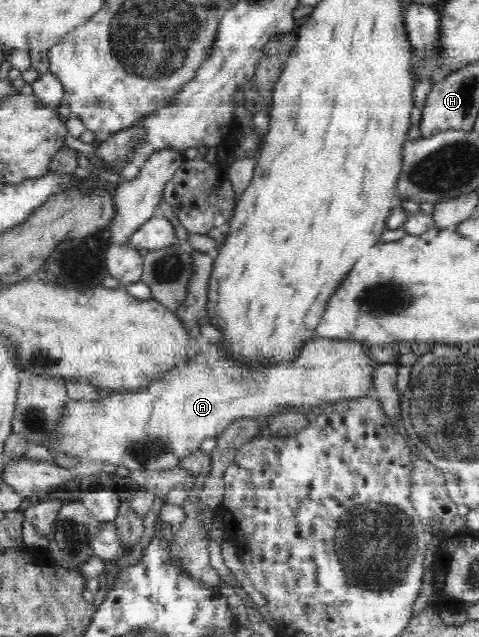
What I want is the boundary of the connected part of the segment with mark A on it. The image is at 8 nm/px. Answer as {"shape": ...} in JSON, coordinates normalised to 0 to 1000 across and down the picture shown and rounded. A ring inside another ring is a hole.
{"shape":[[[649,534],[649,540],[641,540],[641,546],[633,546],[633,553],[624,557],[624,565],[616,565],[616,571],[562,571],[557,578],[499,578],[499,571],[491,571],[486,565],[474,565],[474,559],[466,559],[466,553],[457,553],[457,546],[449,546],[449,540],[438,540],[436,546],[426,546],[407,562],[380,568],[363,581],[340,586],[330,597],[315,604],[282,614],[261,614],[253,619],[236,615],[236,622],[215,625],[215,628],[144,628],[140,631],[138,645],[132,647],[132,659],[123,662],[119,678],[111,681],[111,688],[92,700],[111,710],[123,710],[132,716],[150,716],[173,725],[188,722],[211,722],[211,725],[232,725],[269,739],[276,738],[357,738],[374,733],[378,722],[415,708],[415,700],[428,688],[453,684],[461,681],[474,669],[486,661],[507,656],[562,656],[580,651],[589,642],[651,644],[662,653],[670,647],[691,639],[699,641],[708,633],[729,633],[731,628],[762,626],[766,609],[779,606],[779,575],[785,578],[793,573],[783,570],[775,559],[762,559],[762,545],[754,543],[745,535],[712,535],[712,534]]]}

